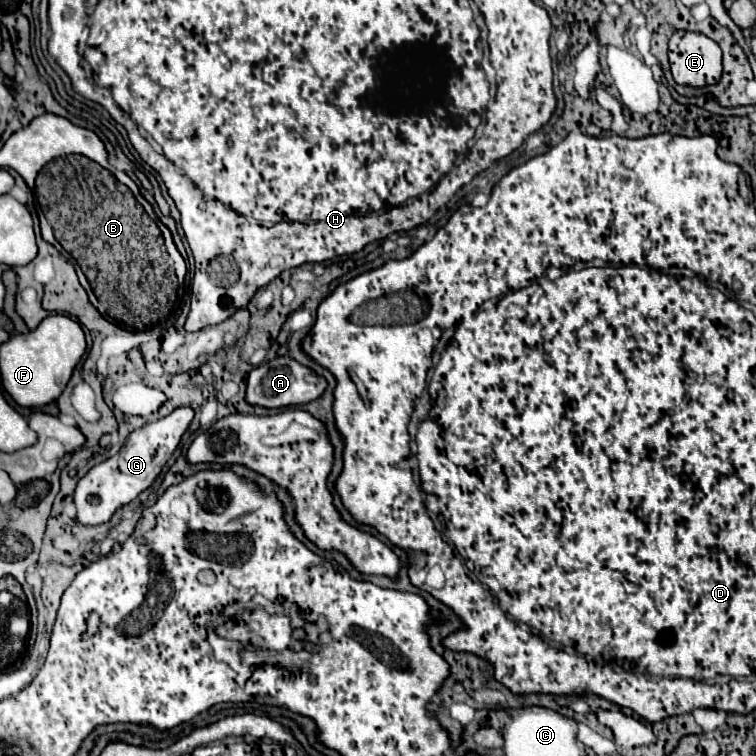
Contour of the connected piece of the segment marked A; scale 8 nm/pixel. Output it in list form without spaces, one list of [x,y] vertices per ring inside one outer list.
[[[275,357],[275,359],[255,367],[249,373],[249,379],[247,379],[247,403],[269,407],[269,409],[289,407],[289,405],[303,405],[303,403],[309,403],[309,401],[321,397],[325,387],[327,387],[325,377],[319,377],[309,367],[297,363],[291,357]]]

